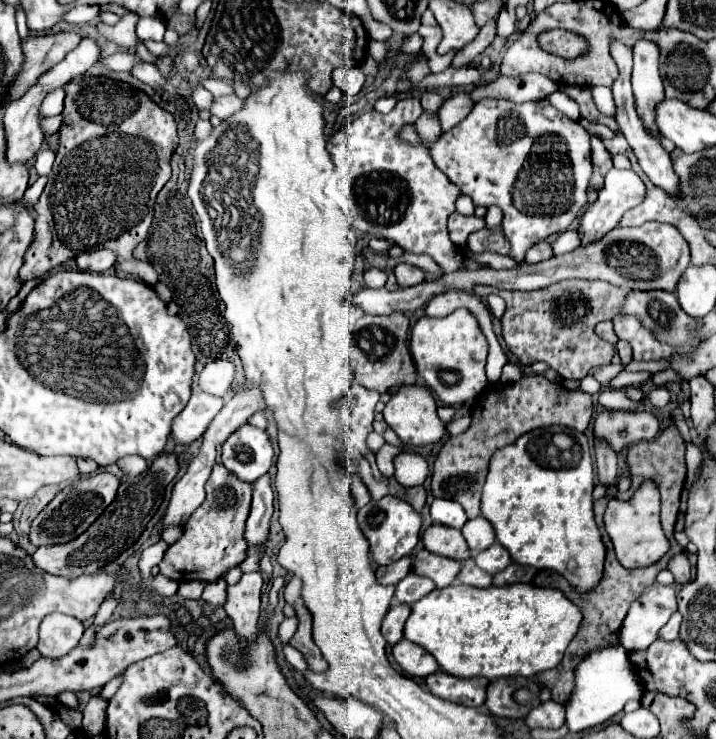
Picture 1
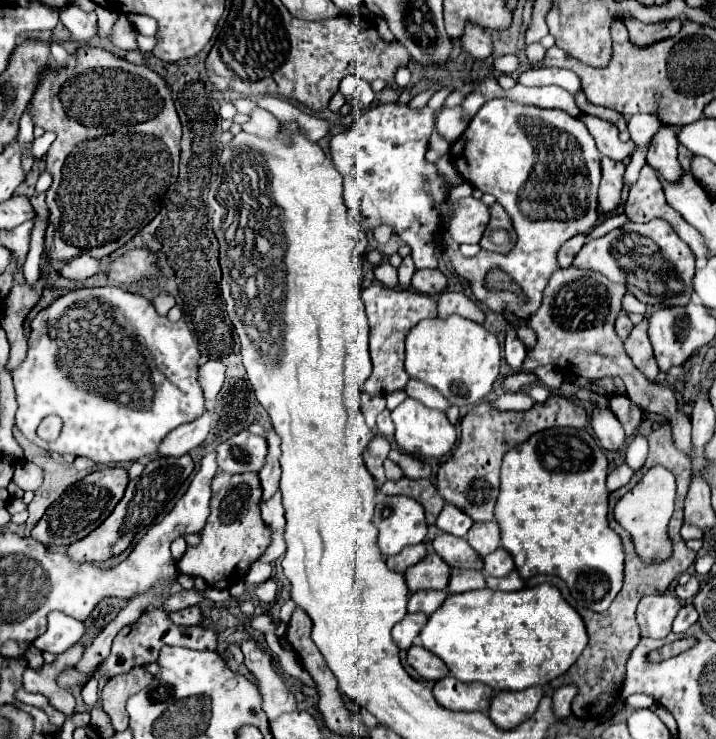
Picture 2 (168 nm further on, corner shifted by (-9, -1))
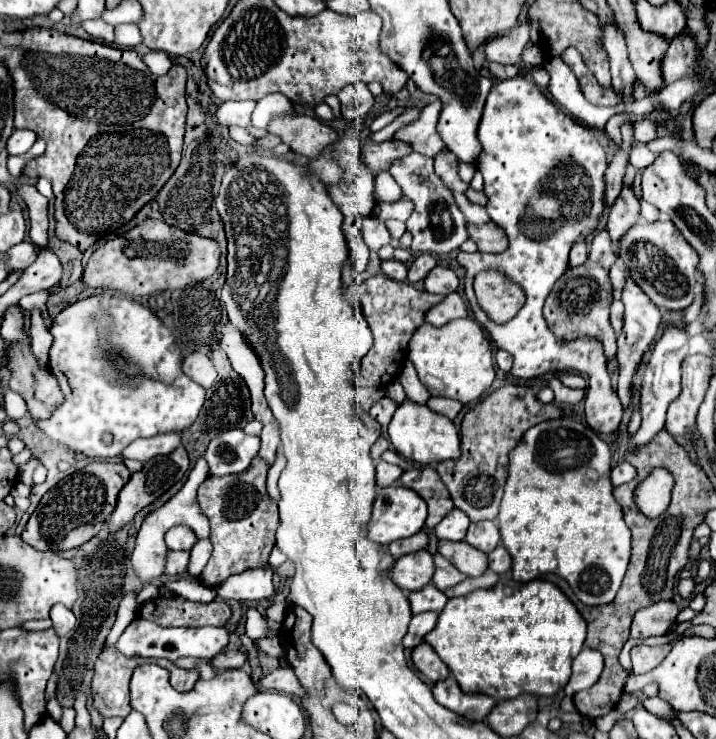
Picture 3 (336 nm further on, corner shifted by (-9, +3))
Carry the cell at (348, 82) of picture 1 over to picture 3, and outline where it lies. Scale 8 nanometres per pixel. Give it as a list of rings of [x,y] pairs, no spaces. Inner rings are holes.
[[[357,82],[345,86],[337,98],[341,100],[341,112],[349,120],[365,120],[373,108],[373,94],[367,90],[367,84]]]

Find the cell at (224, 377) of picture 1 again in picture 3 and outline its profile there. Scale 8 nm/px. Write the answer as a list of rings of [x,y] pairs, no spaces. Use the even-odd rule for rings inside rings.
[[[193,352],[183,358],[183,372],[203,388],[209,388],[217,376],[211,360],[199,352]]]

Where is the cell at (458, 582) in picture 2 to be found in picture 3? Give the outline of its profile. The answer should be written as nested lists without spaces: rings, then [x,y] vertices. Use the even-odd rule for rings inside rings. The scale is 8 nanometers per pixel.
[[[439,552],[433,554],[433,564],[435,564],[435,574],[431,578],[431,584],[437,586],[439,590],[447,590],[467,578],[459,570],[455,570],[455,566],[451,562],[447,562]]]

